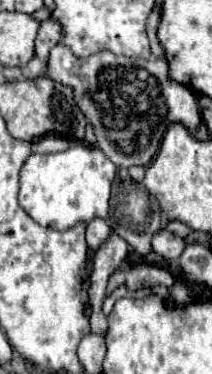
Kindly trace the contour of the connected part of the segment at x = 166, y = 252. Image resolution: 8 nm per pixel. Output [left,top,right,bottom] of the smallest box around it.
[151,231,185,263]

